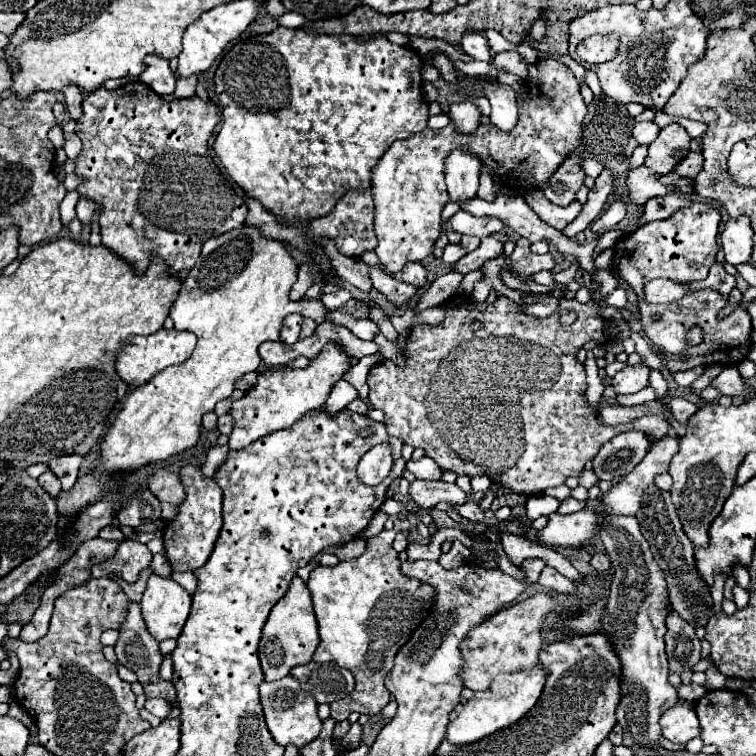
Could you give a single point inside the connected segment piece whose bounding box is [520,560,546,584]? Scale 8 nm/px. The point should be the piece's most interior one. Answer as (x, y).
(532, 568)

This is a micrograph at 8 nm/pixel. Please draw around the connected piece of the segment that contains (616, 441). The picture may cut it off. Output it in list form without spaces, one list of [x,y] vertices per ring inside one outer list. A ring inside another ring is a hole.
[[[628,430],[608,440],[594,458],[598,480],[612,480],[630,474],[652,448],[654,440],[642,430]]]

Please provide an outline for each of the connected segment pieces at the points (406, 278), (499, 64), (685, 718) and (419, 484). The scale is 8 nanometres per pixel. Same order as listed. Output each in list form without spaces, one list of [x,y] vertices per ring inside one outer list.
[[[408,262],[406,270],[400,272],[400,280],[406,284],[412,284],[416,288],[426,286],[426,268],[420,262]]]
[[[502,52],[502,54],[496,54],[492,64],[496,66],[498,72],[510,72],[510,74],[516,74],[520,76],[522,80],[526,80],[526,64],[520,60],[518,52]]]
[[[678,702],[670,710],[666,710],[660,718],[662,736],[676,744],[686,744],[688,740],[700,736],[700,722],[694,714],[692,702]]]
[[[414,480],[410,484],[410,500],[420,508],[434,508],[438,502],[448,502],[452,506],[460,506],[468,500],[466,492],[460,490],[456,484],[446,482],[432,482],[432,480]]]

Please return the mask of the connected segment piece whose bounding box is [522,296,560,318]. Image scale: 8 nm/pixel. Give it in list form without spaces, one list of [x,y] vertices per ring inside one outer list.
[[[540,296],[540,302],[538,302],[538,304],[532,304],[532,306],[522,304],[522,308],[524,308],[526,312],[534,314],[534,316],[544,318],[544,316],[550,316],[550,314],[558,308],[558,302],[560,302],[558,298],[552,298],[552,296]]]

